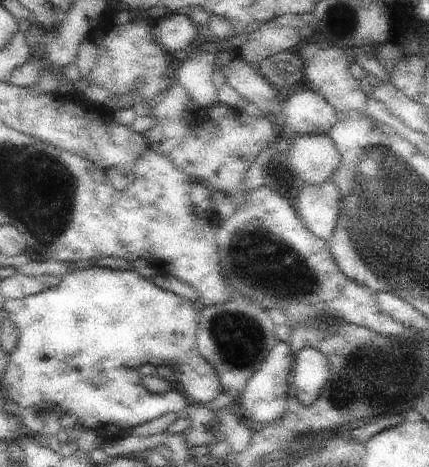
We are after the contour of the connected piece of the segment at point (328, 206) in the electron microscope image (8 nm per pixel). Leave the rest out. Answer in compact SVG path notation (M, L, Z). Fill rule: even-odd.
M334 180L320 186L305 184L296 197L297 212L307 229L320 240L332 240L339 214L341 194Z

